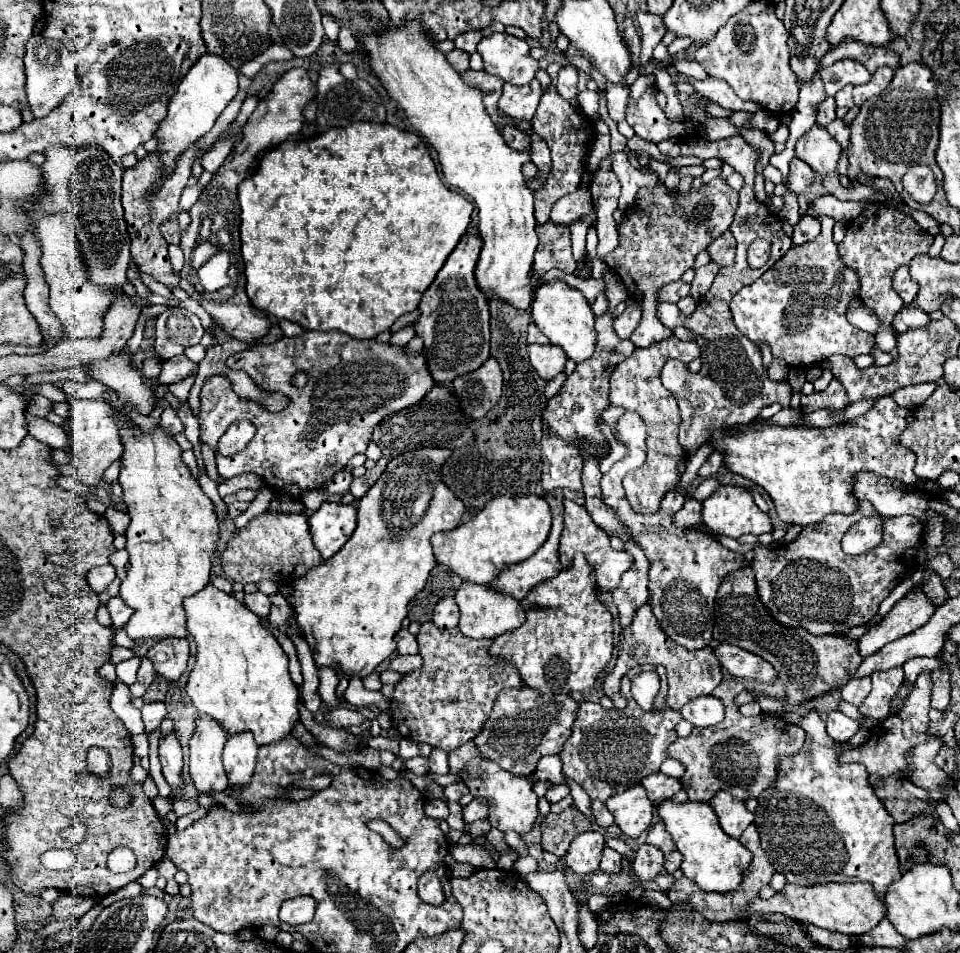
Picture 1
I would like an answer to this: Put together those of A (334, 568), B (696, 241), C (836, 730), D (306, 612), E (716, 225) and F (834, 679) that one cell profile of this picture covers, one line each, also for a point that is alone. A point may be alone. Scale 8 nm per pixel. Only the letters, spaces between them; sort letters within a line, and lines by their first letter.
A D
B E
C
F

